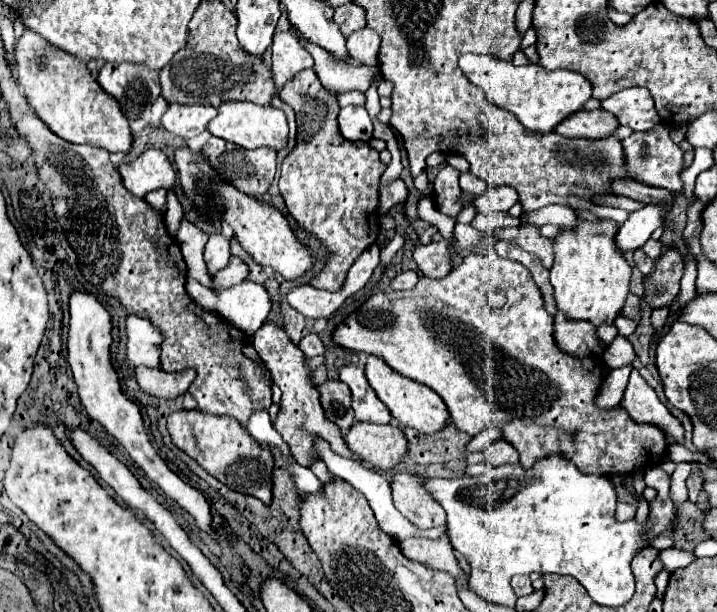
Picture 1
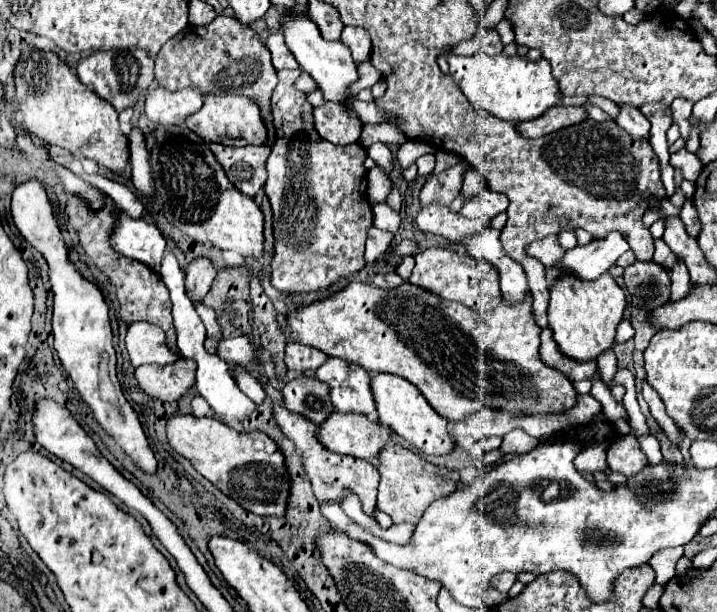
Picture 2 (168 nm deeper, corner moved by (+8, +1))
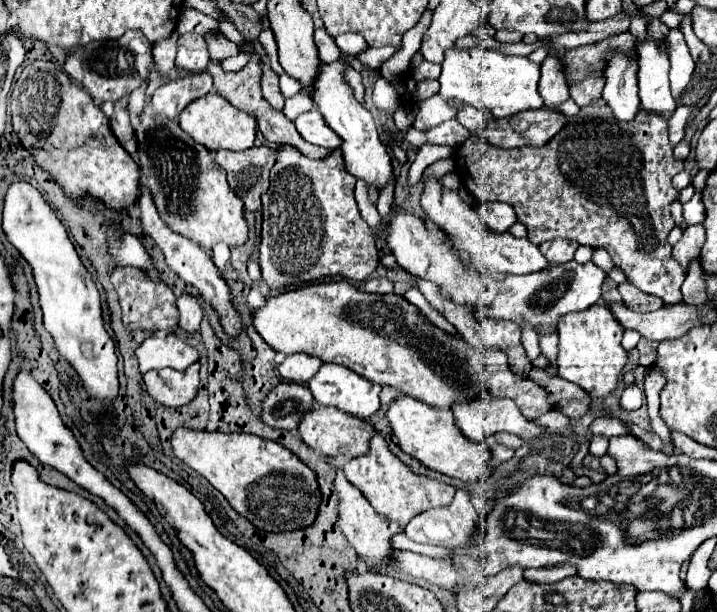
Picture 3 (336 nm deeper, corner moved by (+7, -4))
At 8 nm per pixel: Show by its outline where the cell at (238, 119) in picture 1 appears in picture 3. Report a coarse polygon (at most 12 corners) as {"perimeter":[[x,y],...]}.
{"perimeter":[[218,94],[180,112],[208,150],[254,146],[256,118]]}

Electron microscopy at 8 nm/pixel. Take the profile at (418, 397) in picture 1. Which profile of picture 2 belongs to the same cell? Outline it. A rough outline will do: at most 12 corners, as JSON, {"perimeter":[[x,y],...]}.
{"perimeter":[[369,373],[379,421],[427,455],[455,441],[413,383]]}

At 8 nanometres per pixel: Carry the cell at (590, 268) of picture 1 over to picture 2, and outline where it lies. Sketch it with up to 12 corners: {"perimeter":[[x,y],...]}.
{"perimeter":[[603,273],[551,281],[549,327],[571,359],[615,345],[627,305]]}

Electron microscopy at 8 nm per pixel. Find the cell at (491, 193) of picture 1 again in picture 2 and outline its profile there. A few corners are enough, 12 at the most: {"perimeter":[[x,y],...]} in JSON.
{"perimeter":[[481,189],[465,201],[469,219],[493,219],[507,209],[503,193]]}

